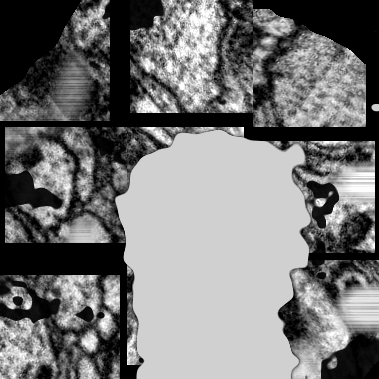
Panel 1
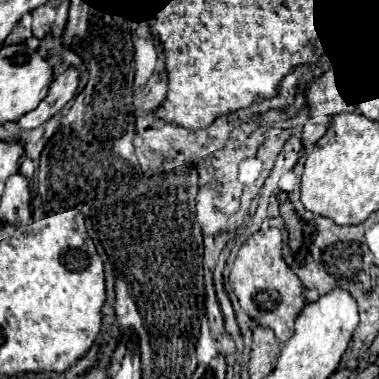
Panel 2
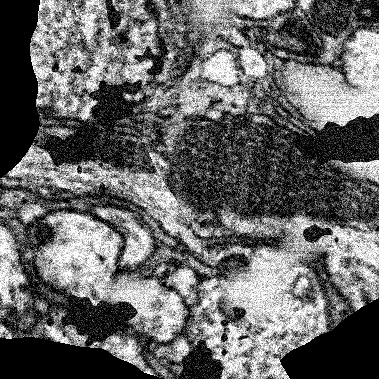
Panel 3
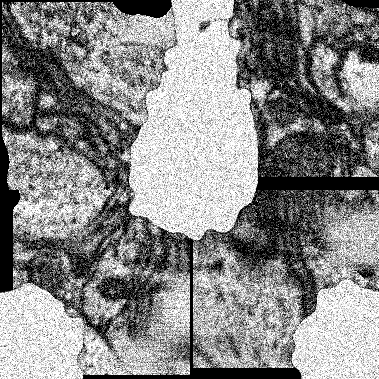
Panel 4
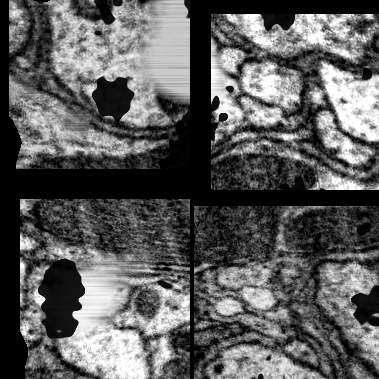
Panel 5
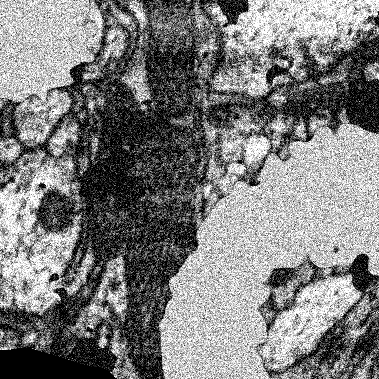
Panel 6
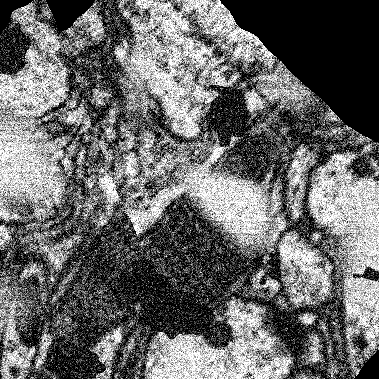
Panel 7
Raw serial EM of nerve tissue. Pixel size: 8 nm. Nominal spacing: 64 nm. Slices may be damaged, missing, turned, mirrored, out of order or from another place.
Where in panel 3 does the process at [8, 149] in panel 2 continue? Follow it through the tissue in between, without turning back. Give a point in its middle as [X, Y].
[161, 312]

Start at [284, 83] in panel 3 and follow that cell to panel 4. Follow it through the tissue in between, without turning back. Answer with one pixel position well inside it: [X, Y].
[104, 297]

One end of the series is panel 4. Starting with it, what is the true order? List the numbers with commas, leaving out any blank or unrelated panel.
4, 1, 7, 2, 6, 5, 3

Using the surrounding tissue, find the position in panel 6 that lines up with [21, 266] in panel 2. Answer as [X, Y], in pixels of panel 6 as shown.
[7, 210]

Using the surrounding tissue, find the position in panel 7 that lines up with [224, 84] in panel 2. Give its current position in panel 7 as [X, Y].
[176, 79]

